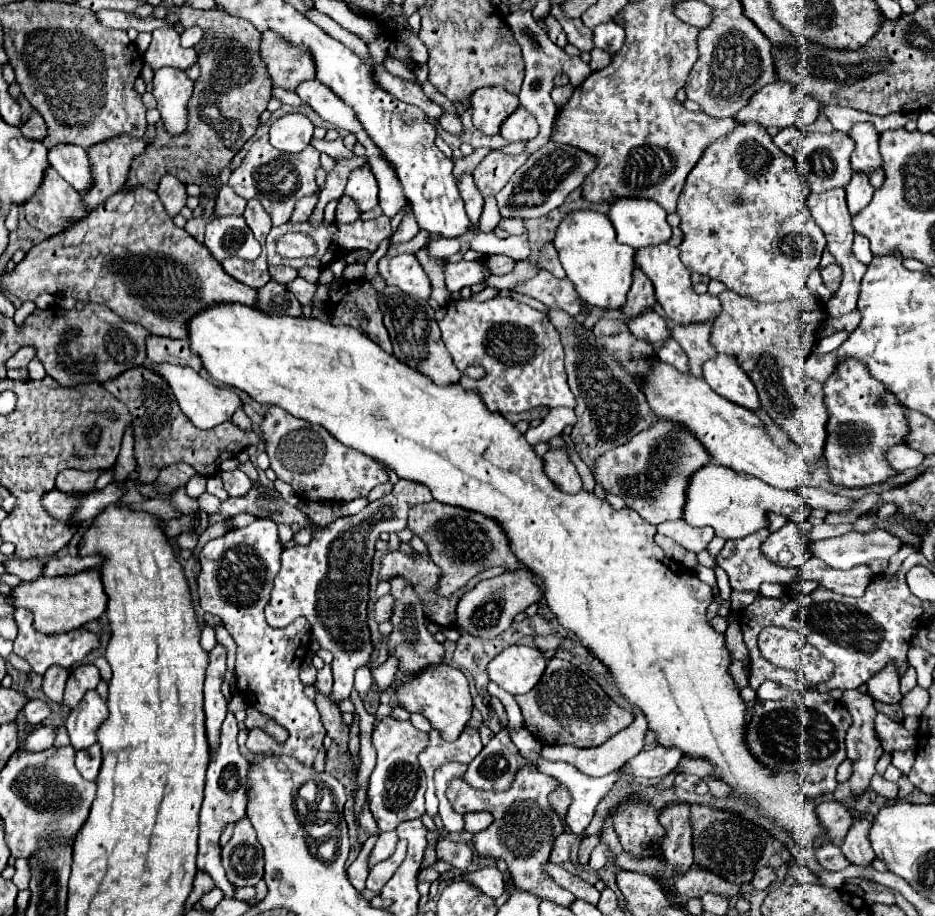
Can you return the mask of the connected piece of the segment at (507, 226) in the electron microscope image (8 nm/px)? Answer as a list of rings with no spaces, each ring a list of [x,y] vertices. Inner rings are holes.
[[[509,218],[509,220],[501,220],[499,224],[497,224],[501,230],[507,230],[509,234],[523,234],[525,232],[525,224],[523,224],[523,220],[519,220],[519,218]]]

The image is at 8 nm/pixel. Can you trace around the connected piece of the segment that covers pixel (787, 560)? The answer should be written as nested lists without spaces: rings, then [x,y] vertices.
[[[789,520],[781,530],[773,532],[765,542],[763,542],[763,552],[765,556],[779,564],[779,566],[787,566],[787,568],[801,568],[807,560],[811,560],[811,552],[809,552],[809,542],[805,540],[807,530],[811,530],[813,526],[809,522],[797,524],[793,520]]]

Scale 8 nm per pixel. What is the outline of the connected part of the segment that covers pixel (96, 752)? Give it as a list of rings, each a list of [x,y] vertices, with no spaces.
[[[93,744],[85,750],[79,750],[75,754],[75,766],[77,766],[79,774],[85,780],[95,780],[97,772],[99,772],[99,766],[101,766],[101,748],[99,748],[99,744]]]

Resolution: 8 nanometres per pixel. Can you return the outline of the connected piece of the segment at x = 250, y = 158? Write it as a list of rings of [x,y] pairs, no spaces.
[[[261,136],[257,142],[253,142],[241,166],[231,174],[229,186],[245,200],[257,198],[265,206],[265,210],[271,214],[273,224],[279,226],[291,218],[295,204],[303,196],[311,196],[319,192],[319,186],[315,186],[317,168],[321,168],[321,162],[319,162],[319,152],[313,146],[297,154],[287,154],[287,152],[275,150],[269,144],[269,136]]]

